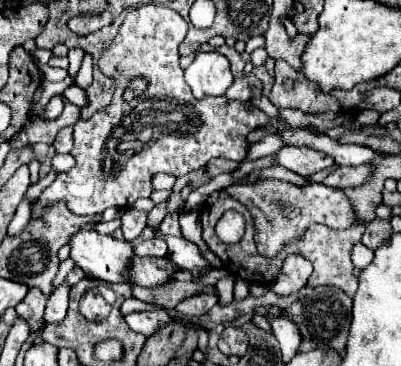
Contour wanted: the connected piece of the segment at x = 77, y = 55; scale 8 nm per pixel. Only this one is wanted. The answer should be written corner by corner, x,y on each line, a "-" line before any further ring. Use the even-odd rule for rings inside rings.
70,49
70,53
68,53
68,61
70,61
70,67
68,67
68,73
74,77
76,73
78,73
78,69
80,69
80,63
82,63
82,59
84,59
84,49

